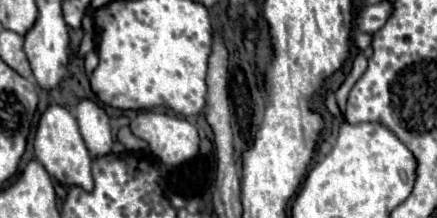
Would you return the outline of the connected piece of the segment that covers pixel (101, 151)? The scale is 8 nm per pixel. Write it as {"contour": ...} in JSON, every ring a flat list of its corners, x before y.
{"contour":[[84,97,76,105,76,119,78,119,80,135,92,157,106,155,112,151,112,127,104,107]]}

